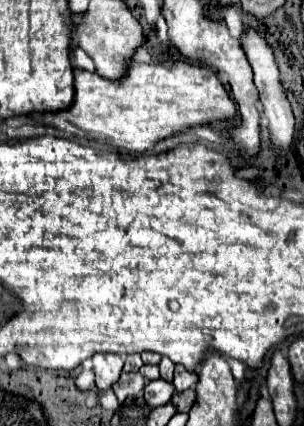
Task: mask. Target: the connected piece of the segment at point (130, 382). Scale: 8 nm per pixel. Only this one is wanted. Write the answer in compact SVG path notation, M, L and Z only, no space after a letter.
M123 372L119 382L115 382L113 386L113 392L117 396L119 402L123 402L127 396L137 396L141 394L145 388L145 378L139 374L139 372Z

